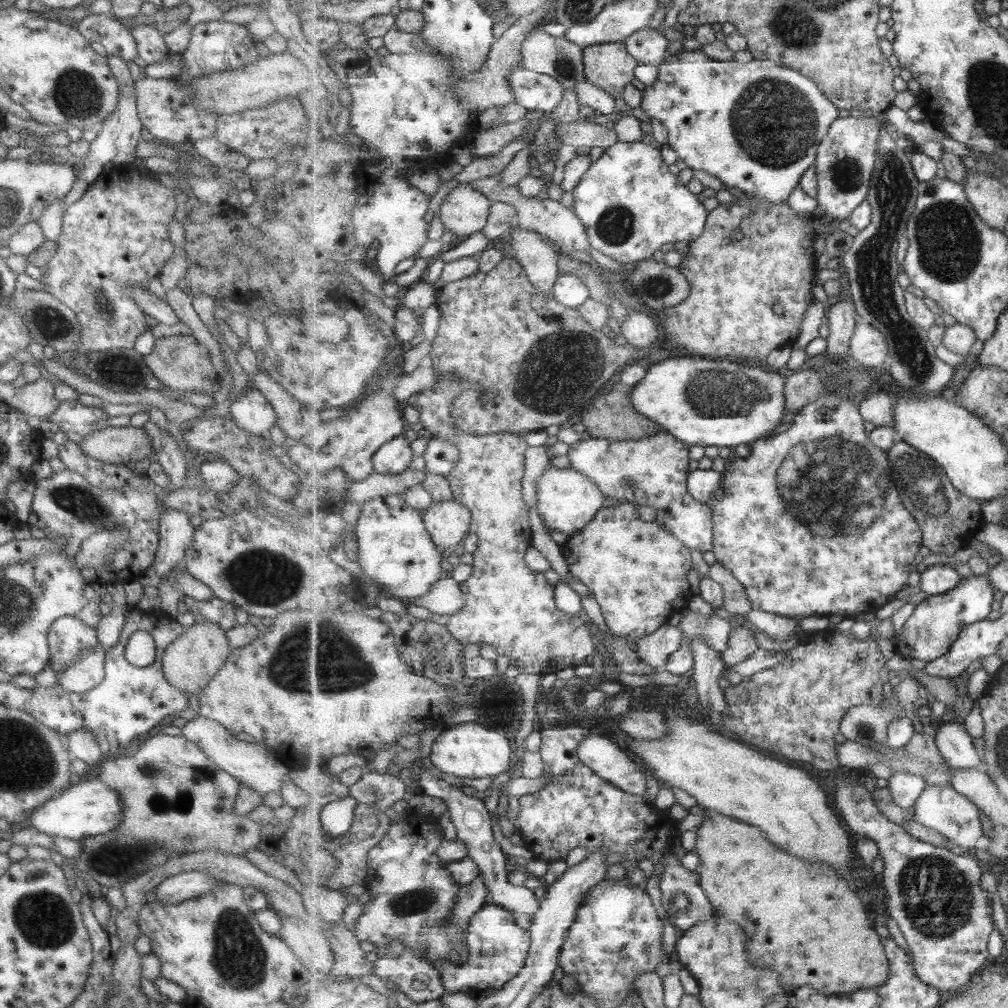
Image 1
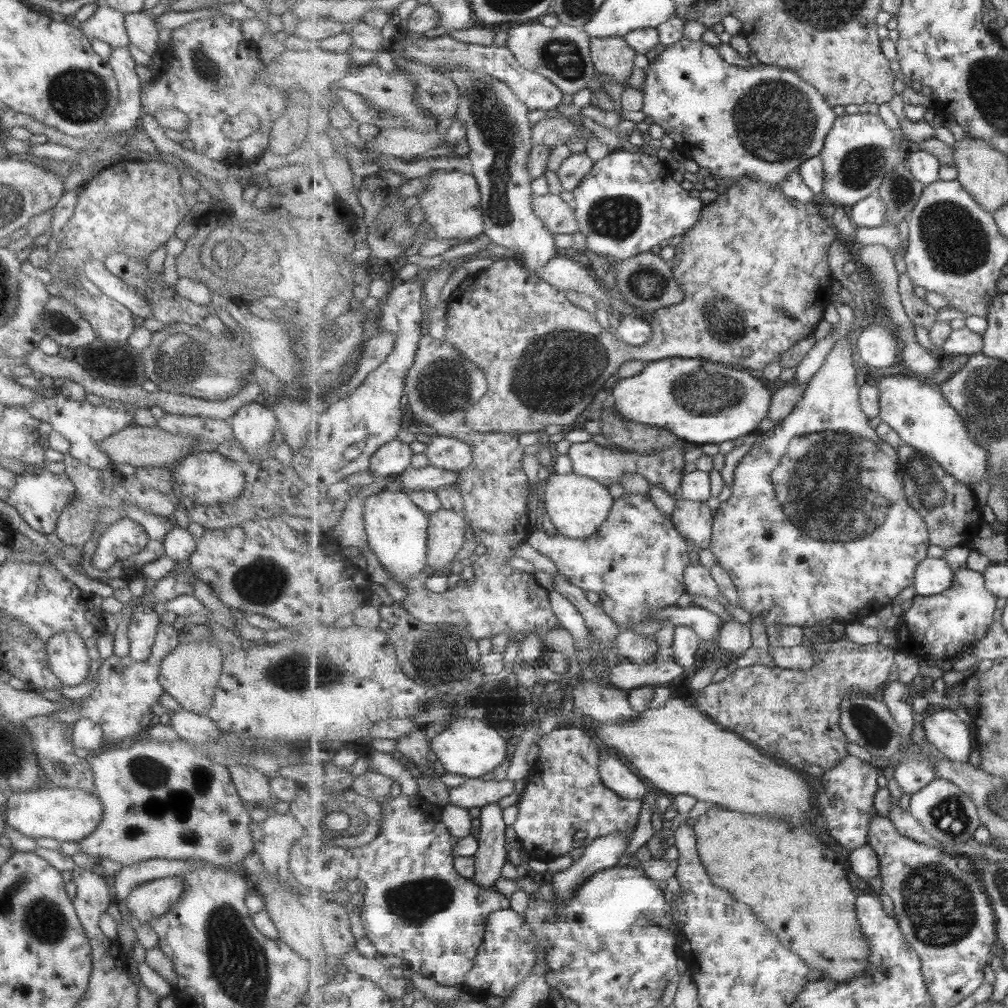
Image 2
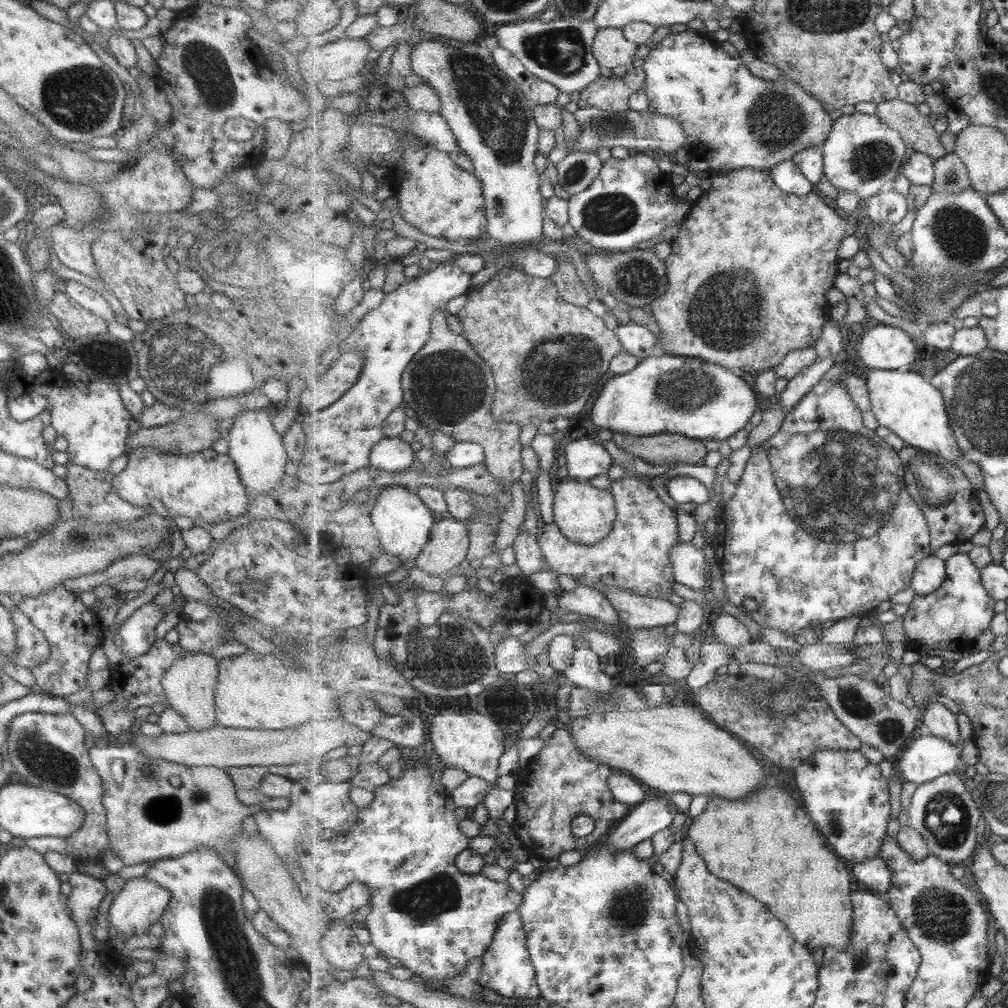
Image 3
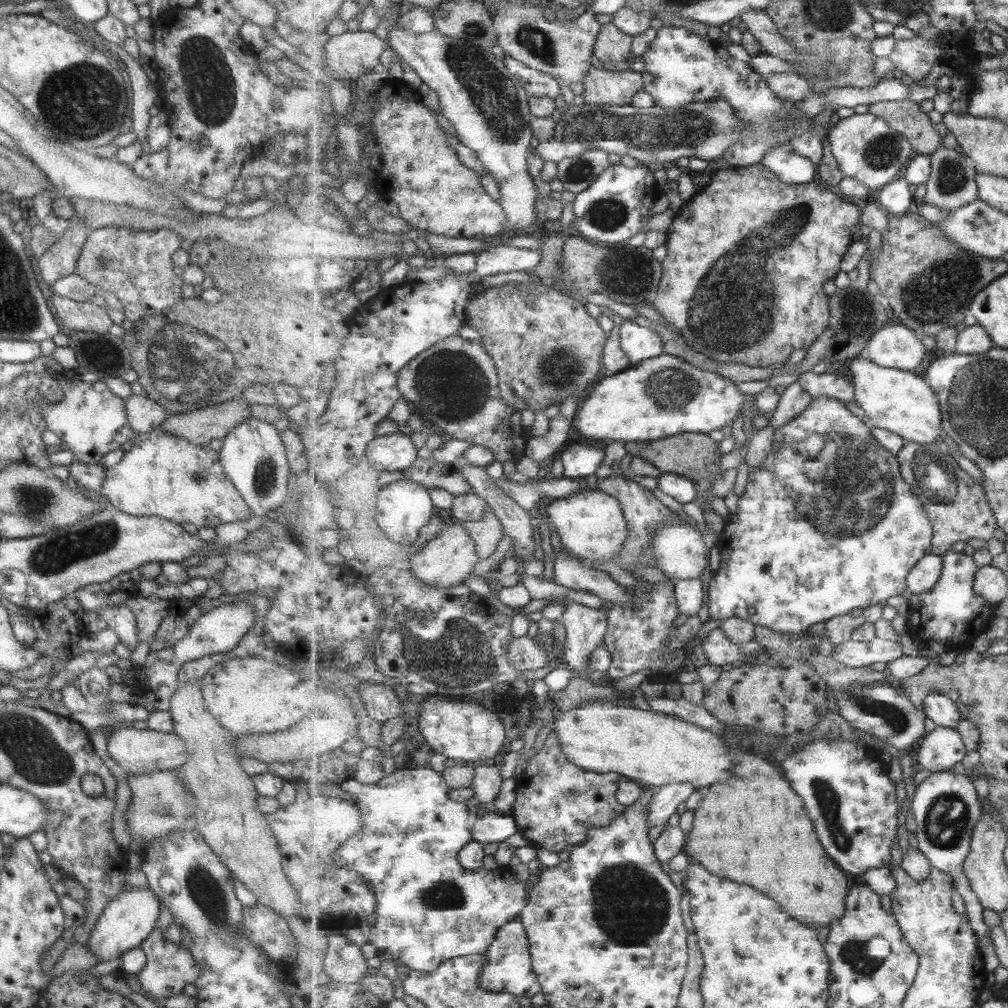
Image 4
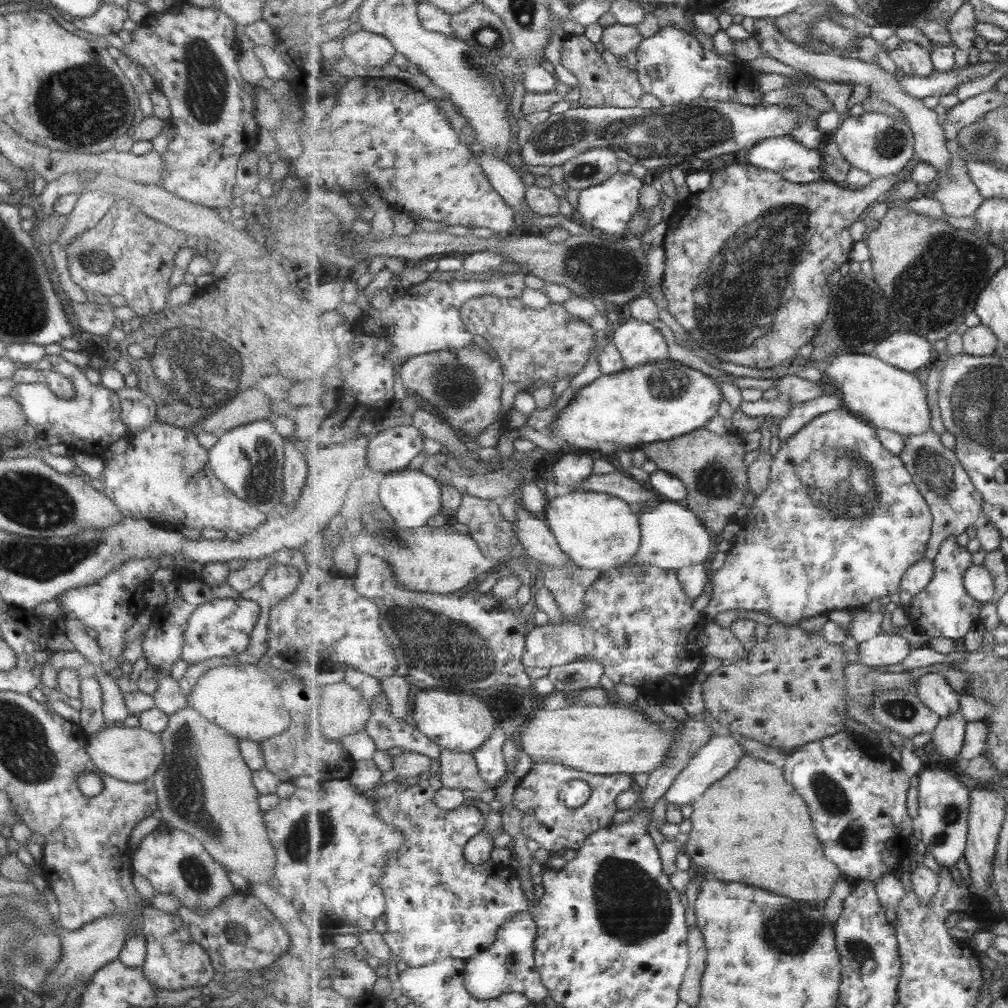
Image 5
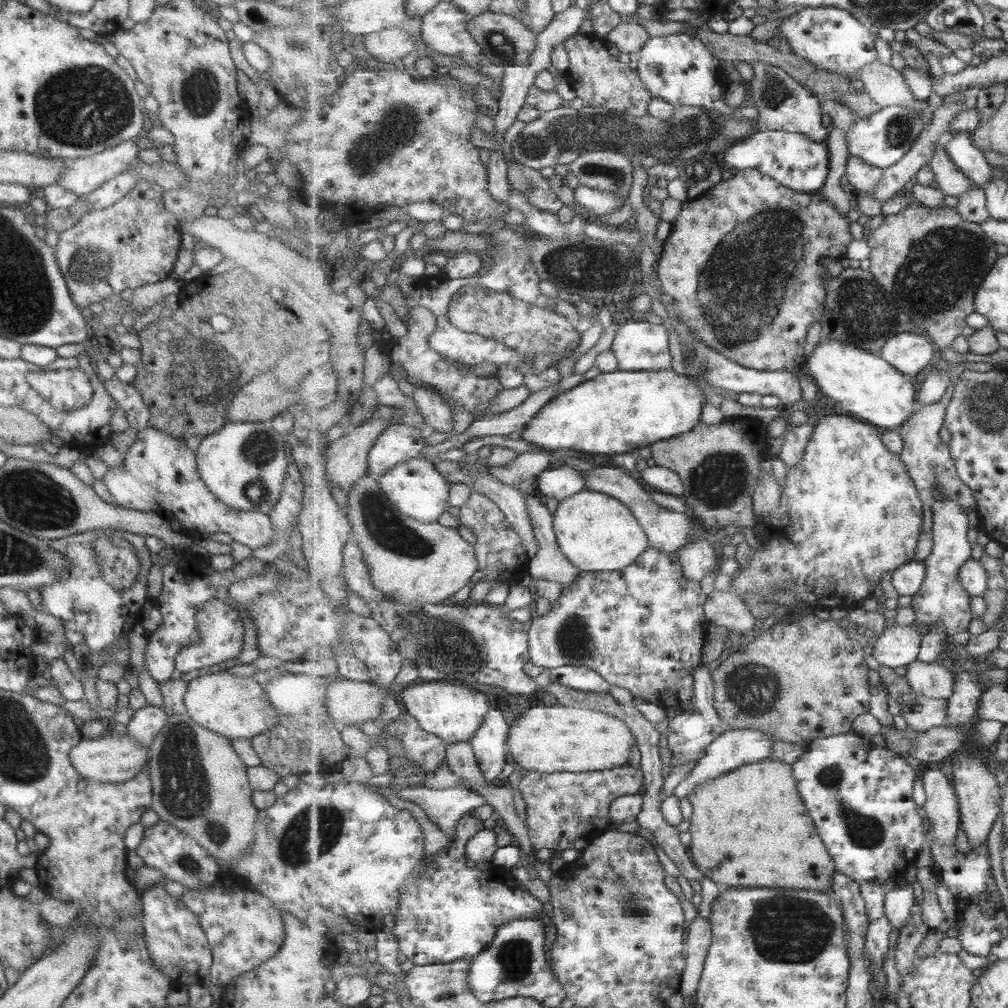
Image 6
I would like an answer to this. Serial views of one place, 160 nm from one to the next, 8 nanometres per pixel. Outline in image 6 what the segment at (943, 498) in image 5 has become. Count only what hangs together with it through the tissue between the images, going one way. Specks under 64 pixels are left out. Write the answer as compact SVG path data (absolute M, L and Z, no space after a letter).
M958 379L953 380L947 392L943 394L938 403L929 406L919 407L899 428L898 431L903 437L904 450L900 452L901 460L908 468L909 474L919 489L921 500L924 501L924 524L921 527L919 544L916 548L915 561L924 561L933 550L933 504L939 497L949 497L958 502L965 512L974 510L977 512L978 504L973 496L972 488L965 484L959 476L955 461L951 456L950 444L943 442L939 432L945 427L946 409L951 404L958 385Z

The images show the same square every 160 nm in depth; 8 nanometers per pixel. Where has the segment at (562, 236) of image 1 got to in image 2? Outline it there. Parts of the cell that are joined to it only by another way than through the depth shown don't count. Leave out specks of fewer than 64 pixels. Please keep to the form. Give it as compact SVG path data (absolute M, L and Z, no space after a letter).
M559 194L533 196L533 208L537 216L544 221L545 227L553 234L572 236L580 232L580 222L577 221L576 209L573 204L565 202Z

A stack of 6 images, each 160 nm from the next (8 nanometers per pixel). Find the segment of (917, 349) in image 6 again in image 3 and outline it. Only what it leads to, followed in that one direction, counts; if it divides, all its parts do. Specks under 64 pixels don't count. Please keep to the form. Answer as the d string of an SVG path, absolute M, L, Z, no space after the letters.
M881 325L860 341L859 356L870 369L899 370L917 360L917 346L912 336L901 328Z

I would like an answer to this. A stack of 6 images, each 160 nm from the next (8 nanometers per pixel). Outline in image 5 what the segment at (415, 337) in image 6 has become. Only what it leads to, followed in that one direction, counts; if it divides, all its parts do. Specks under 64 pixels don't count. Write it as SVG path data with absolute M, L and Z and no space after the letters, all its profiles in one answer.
M473 345L465 348L449 348L437 352L412 356L401 367L401 378L407 393L418 394L442 414L447 422L459 432L464 439L473 439L487 426L495 424L501 416L501 394L507 382L501 361L491 357L481 346Z

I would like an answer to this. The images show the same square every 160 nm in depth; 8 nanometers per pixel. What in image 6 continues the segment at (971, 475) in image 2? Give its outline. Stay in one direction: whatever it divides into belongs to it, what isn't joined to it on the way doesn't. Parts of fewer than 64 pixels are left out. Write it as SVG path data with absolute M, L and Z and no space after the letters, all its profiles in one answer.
M827 340L814 348L802 368L818 384L818 390L838 402L849 416L875 425L882 431L898 430L919 408L913 379L897 370L880 353Z

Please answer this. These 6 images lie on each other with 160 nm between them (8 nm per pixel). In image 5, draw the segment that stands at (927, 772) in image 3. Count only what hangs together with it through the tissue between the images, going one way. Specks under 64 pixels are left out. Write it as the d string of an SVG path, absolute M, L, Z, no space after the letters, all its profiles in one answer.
M961 711L953 716L943 716L933 732L933 742L942 760L951 760L963 750L968 721Z

